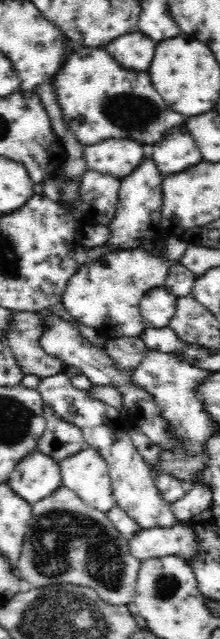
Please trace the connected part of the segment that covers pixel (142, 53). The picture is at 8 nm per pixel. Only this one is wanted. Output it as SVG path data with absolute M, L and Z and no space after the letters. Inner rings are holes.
M125 34L113 40L107 46L107 52L123 66L135 72L145 72L151 64L153 52L155 52L155 42L147 38L145 34Z

